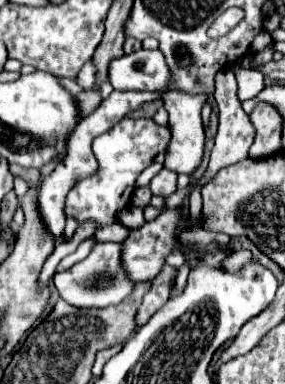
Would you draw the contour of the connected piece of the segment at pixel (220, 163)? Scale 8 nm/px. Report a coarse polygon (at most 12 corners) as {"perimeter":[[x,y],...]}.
{"perimeter":[[233,72],[215,78],[219,132],[201,180],[167,198],[183,204],[221,168],[247,158],[255,128],[237,98]]}

